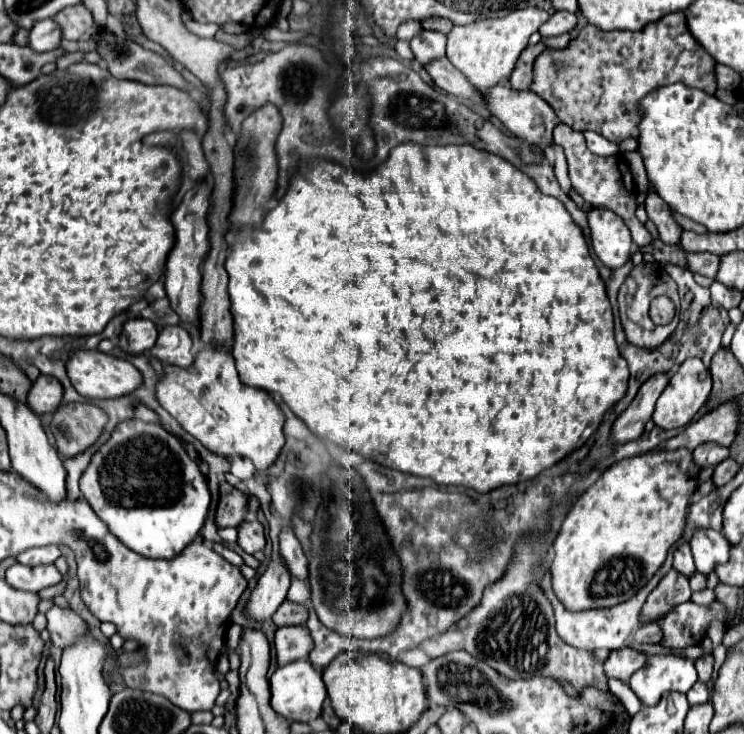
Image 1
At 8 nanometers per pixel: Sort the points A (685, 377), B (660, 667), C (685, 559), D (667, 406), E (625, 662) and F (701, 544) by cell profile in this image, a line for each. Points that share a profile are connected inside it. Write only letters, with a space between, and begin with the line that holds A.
A D
B
C
E
F

